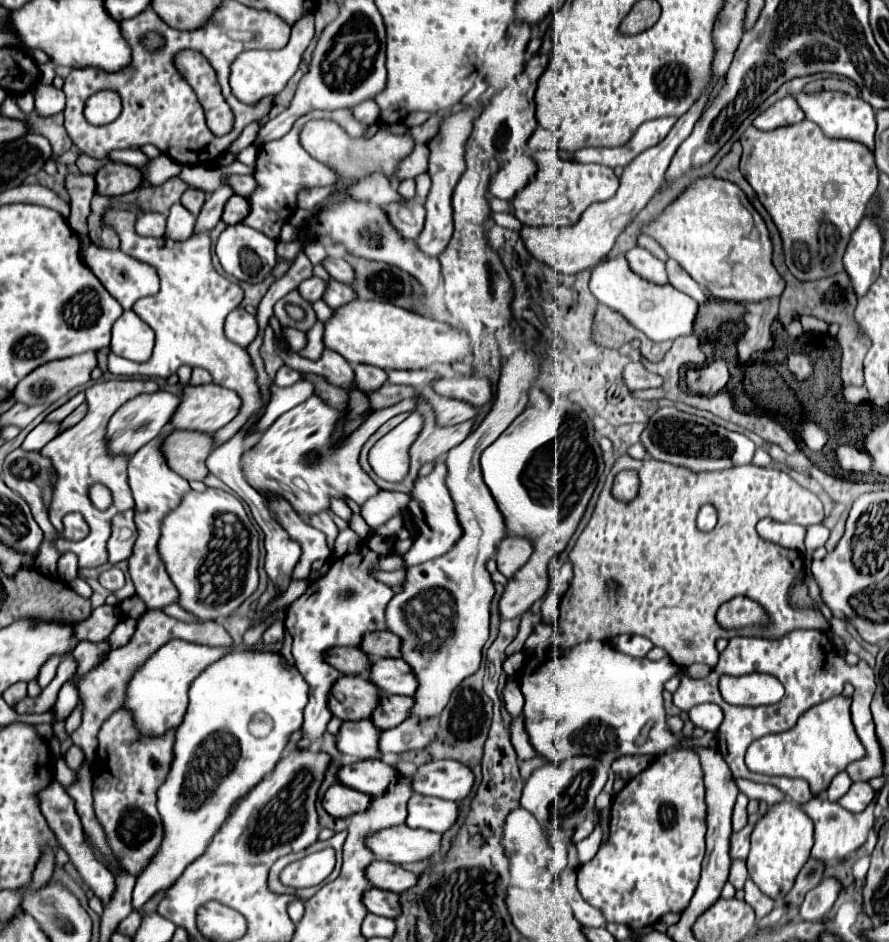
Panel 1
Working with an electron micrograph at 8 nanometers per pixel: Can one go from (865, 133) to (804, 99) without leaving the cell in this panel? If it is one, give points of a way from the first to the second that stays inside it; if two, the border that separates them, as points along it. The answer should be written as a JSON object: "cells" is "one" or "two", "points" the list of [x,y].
{"cells":"one","points":[[828,115]]}

